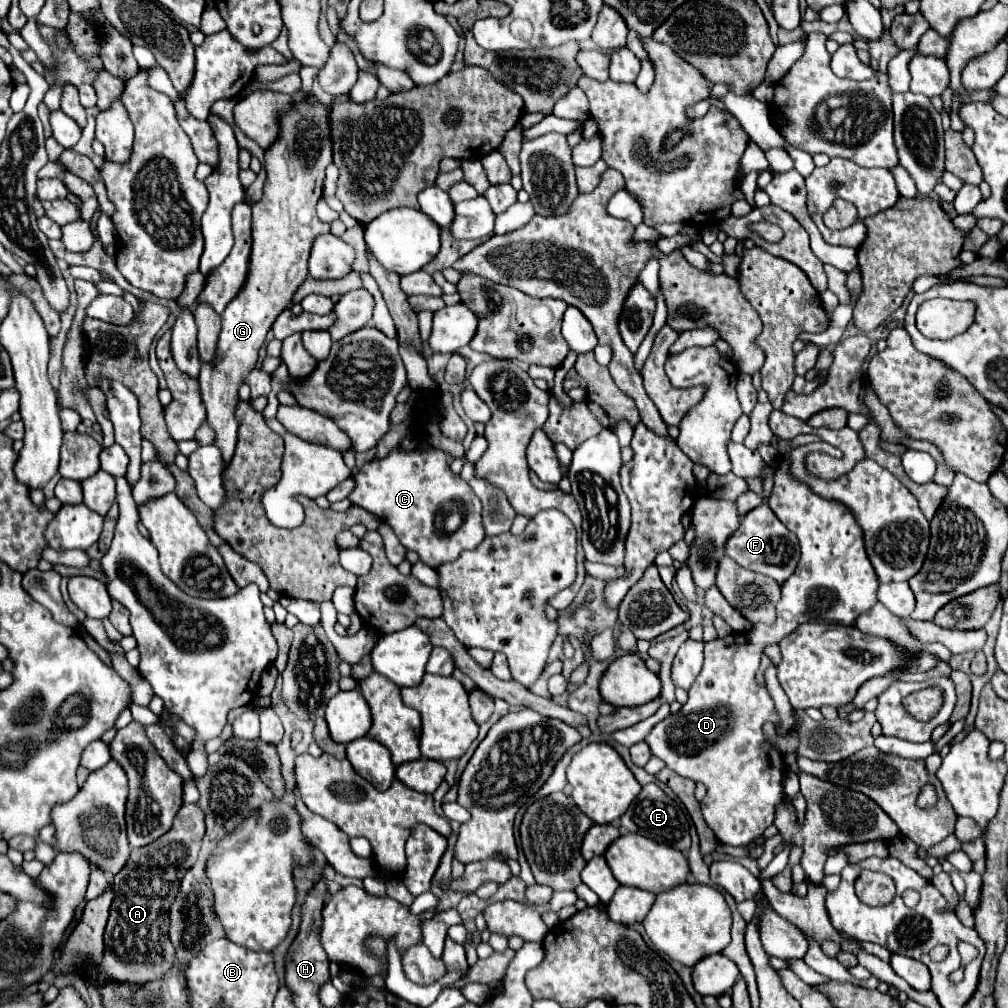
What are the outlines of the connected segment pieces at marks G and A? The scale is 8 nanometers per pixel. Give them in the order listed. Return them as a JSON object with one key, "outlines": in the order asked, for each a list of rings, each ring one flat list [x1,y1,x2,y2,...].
{"outlines":[[[313,96,313,98,301,98,301,102,295,104,295,108,281,118,281,134,279,140,265,150,265,192,263,198,253,204,253,252,251,252,251,264,249,264,249,276,243,284,243,292,239,292,223,310,221,314,221,332,217,342,217,354,215,360,201,364,199,384,203,402,207,408,207,422,215,430,217,438,215,444,221,448,223,458,229,462,235,444,237,444,237,428,239,422,235,420,235,404,239,404,239,386,245,384,249,372,257,366,257,352,265,342,267,332,271,330,275,318,279,312,283,312,293,292,303,284,307,278,307,260,311,252,311,242,315,236,329,232,329,224,321,222,315,214,315,204,323,196,323,180,325,180,325,168,331,164,331,136,329,136,329,122,327,122,327,108]],[[187,804,181,806,181,810,177,812,171,830,163,834,159,840,155,840,155,844,147,844,143,848,131,850,131,856,123,866,123,872,115,874,113,880,115,898,105,928,105,956,103,956,99,980,127,980,131,984,139,984,139,982,159,980,159,976,165,976,173,968,175,948,171,948,171,938,169,938,171,900,175,900,187,868,191,868,197,862,203,834,205,834,205,822,199,804]]]}

